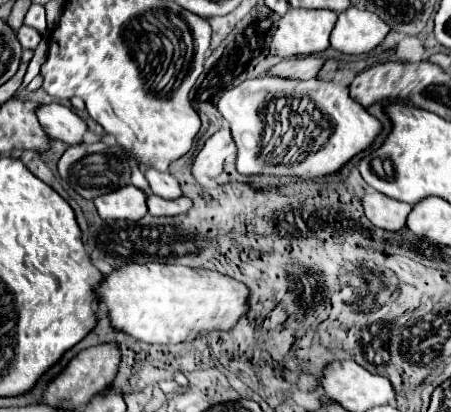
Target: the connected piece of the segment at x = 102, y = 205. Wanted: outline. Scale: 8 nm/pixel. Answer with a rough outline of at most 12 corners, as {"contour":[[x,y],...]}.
{"contour":[[135,185],[95,199],[103,219],[139,221],[147,193]]}

